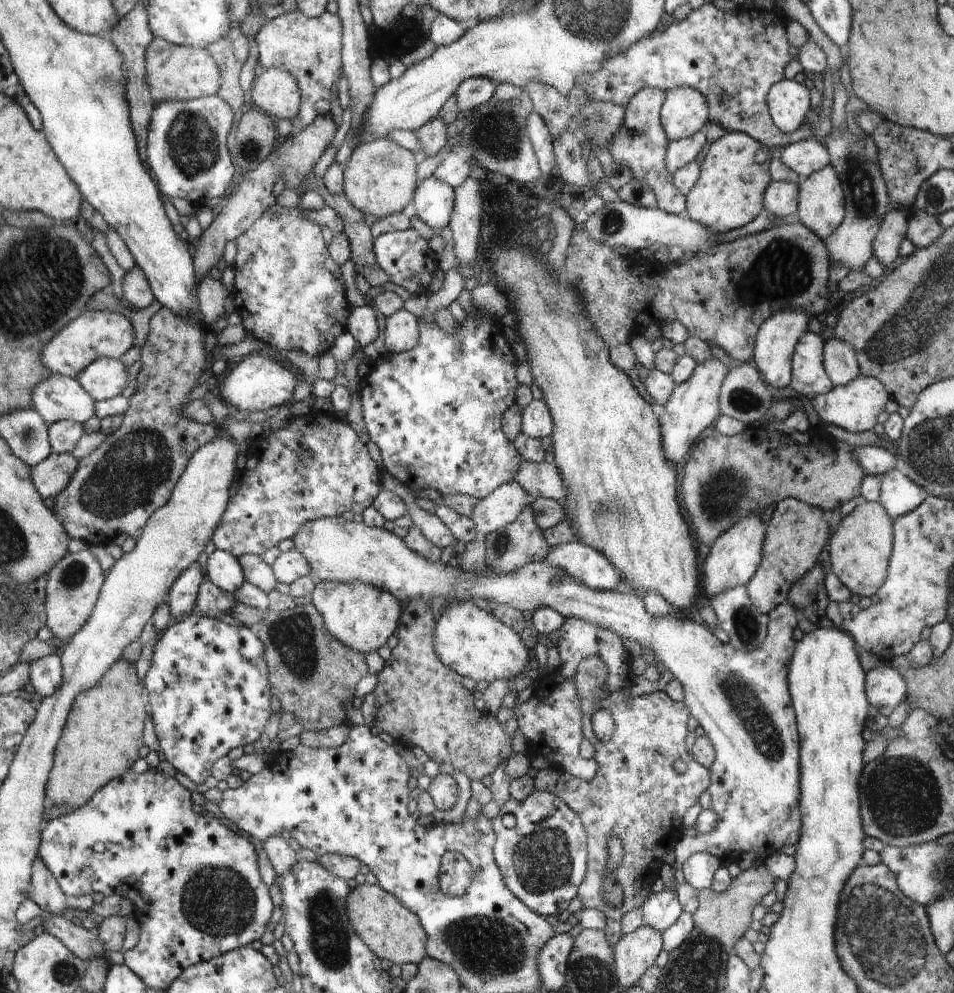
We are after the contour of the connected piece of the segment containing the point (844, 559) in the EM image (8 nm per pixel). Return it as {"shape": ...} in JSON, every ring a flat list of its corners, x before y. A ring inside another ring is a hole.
{"shape":[[878,501,858,504,842,519,826,549,833,574,852,594,860,597,876,595,886,581,892,551,892,520,889,512]]}

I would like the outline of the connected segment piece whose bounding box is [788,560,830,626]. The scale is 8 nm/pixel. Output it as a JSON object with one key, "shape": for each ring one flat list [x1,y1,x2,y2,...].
{"shape":[[818,560,818,564,792,587,788,599,792,607,816,626,820,626,822,620,828,622,826,612,830,601,824,581,825,567]]}

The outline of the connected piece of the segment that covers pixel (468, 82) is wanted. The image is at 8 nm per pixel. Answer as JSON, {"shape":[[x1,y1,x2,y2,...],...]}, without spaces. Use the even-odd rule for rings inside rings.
{"shape":[[487,78,466,79,455,93,457,110,467,114,472,109,486,104,494,94,494,86,494,81]]}

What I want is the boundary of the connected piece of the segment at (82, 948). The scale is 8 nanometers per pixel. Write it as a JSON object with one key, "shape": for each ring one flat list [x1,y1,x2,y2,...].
{"shape":[[62,915,48,916,40,925,44,926,46,933,61,939,78,958,88,960,93,956,101,956,107,968,112,966,110,960,104,955,106,950,96,931,89,931,82,925,76,925]]}

